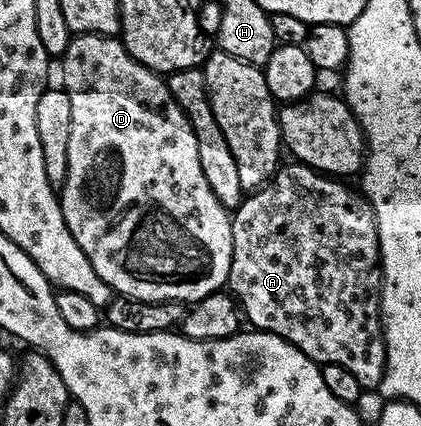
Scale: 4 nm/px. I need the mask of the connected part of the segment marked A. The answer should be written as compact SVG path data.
M303 164L281 165L274 177L259 190L249 193L241 201L232 214L232 259L230 260L230 276L226 286L233 298L236 299L243 317L252 321L251 325L257 330L265 330L267 334L276 334L282 340L294 344L311 362L323 364L342 364L358 380L361 391L375 391L384 378L384 336L382 319L380 317L380 288L382 271L380 268L380 241L376 227L376 214L368 199L359 189L351 190L343 186L343 181L322 174L318 170Z

